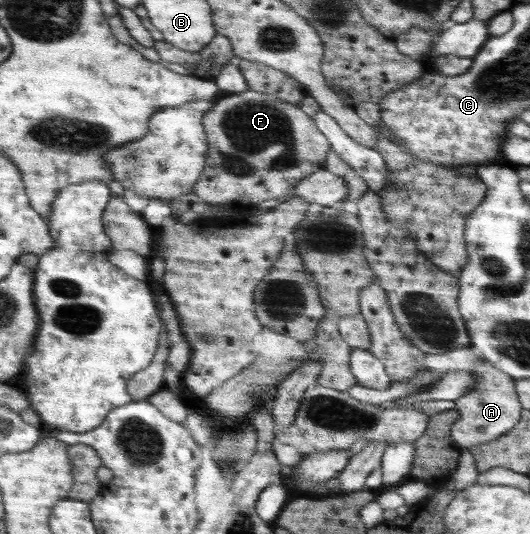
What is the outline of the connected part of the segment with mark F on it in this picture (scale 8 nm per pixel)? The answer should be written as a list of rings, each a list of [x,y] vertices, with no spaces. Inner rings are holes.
[[[249,89],[236,94],[224,94],[203,116],[203,128],[208,142],[208,155],[203,172],[192,192],[211,208],[233,203],[239,206],[247,203],[261,205],[261,201],[291,196],[293,187],[299,181],[324,169],[331,147],[327,136],[319,131],[313,118],[305,114],[299,106],[280,100],[274,95]]]

